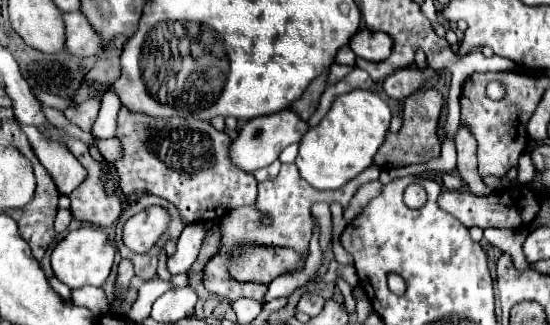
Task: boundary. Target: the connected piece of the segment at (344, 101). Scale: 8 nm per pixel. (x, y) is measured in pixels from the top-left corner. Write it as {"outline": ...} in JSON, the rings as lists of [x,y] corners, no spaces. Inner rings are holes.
{"outline":[[[355,89],[347,95],[339,95],[331,103],[331,111],[321,119],[321,123],[309,129],[301,143],[297,155],[297,167],[301,177],[311,183],[315,189],[339,189],[355,175],[367,169],[373,163],[375,153],[383,145],[391,123],[389,105],[371,91]]]}

